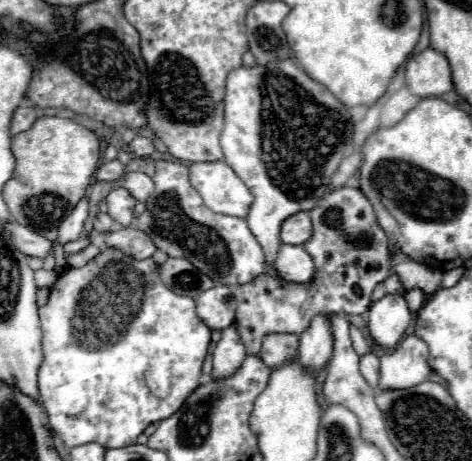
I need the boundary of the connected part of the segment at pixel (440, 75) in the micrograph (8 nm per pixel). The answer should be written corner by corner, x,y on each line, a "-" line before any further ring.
431,47
409,57
405,65
405,81
417,97
441,97
443,93
453,91
449,61
443,53

